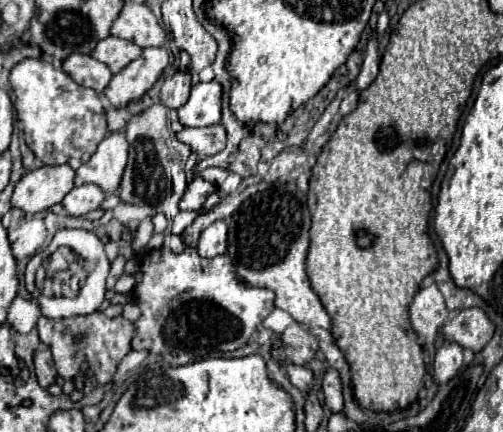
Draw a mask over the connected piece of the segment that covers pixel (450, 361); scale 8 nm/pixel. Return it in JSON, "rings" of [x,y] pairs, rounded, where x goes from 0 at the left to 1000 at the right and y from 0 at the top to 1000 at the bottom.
{"rings":[[[883,796],[867,815],[867,833],[863,833],[867,889],[887,889],[911,866],[911,856],[918,852],[918,819],[922,810],[911,796]]]}

